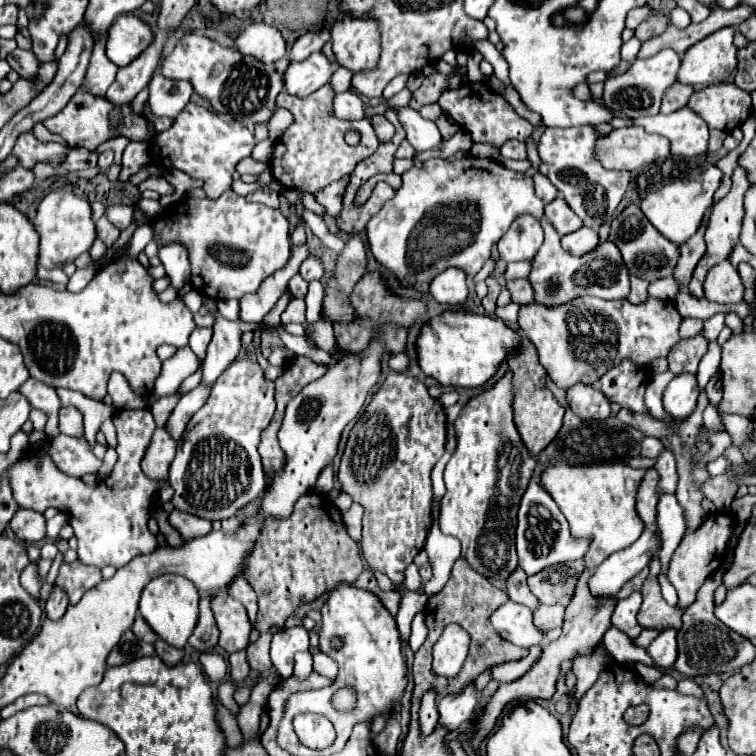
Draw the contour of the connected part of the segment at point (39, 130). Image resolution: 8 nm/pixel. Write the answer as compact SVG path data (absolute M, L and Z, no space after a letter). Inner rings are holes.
M42 122L37 123L33 127L32 131L33 131L35 137L42 142L55 141L55 142L61 143L62 145L67 145L67 142L61 136L58 137L58 136L52 134L42 124Z

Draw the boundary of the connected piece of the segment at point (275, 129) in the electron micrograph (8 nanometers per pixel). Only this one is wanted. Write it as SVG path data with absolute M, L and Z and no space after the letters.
M283 108L277 109L267 123L269 138L274 141L279 139L292 122L293 115L291 112Z

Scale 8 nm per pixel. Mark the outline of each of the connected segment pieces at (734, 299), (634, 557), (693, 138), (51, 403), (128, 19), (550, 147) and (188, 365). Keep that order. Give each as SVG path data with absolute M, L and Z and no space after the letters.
M717 263L705 283L703 283L703 291L705 291L705 299L715 301L715 303L739 303L743 301L743 283L741 277L737 273L737 269L729 263Z
M645 527L641 537L623 551L609 555L597 571L589 579L589 589L597 597L611 597L617 595L619 589L637 573L641 573L653 555L661 549L661 539L657 537L657 531L651 527Z
M683 107L669 115L653 115L635 119L629 125L639 125L647 133L659 133L671 141L671 153L683 155L683 157L697 157L707 151L707 139L709 139L709 127L689 107Z
M27 379L19 391L33 403L33 407L45 411L49 415L49 421L47 421L47 427L45 427L45 435L47 437L55 437L59 433L57 429L57 413L61 409L61 401L55 393L55 389L47 383L41 383L37 379Z
M119 15L107 31L107 57L117 67L125 67L147 43L151 43L149 25L135 15Z
M567 127L567 129L545 129L539 139L539 171L557 187L567 205L579 215L585 227L599 229L607 217L613 217L619 201L623 199L629 183L627 171L603 171L593 159L593 147L599 133L591 127Z
M189 345L181 347L173 357L162 362L161 373L155 381L154 391L148 399L148 407L158 398L176 392L180 384L199 369L199 359Z

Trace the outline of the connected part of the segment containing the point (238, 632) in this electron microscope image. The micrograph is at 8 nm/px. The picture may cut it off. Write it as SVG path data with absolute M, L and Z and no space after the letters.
M219 591L211 597L211 609L221 631L219 645L227 653L235 653L249 645L251 623L247 619L245 607L229 597L227 591Z

